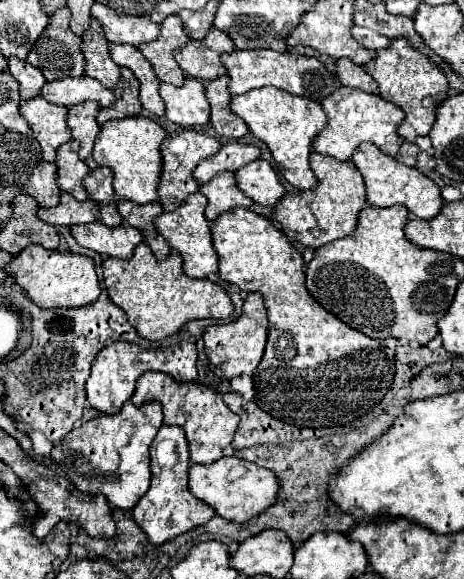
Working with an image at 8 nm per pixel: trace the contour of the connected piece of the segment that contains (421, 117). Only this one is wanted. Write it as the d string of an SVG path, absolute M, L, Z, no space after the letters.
M394 39L386 49L374 53L374 63L368 63L366 73L378 83L378 95L392 101L404 111L404 121L400 123L398 135L404 141L414 143L416 137L428 135L434 123L434 109L448 97L448 81L444 73L428 61L420 51L416 51L406 39Z

